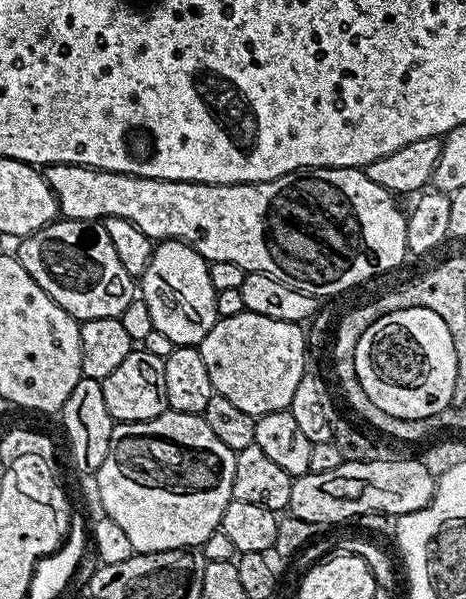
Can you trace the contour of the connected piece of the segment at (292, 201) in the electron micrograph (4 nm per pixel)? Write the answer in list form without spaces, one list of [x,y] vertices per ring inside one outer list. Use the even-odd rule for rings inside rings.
[[[50,164],[43,169],[46,182],[56,196],[56,207],[59,215],[66,220],[103,221],[105,216],[128,219],[142,234],[148,236],[153,242],[162,240],[185,240],[198,254],[202,254],[209,262],[234,262],[234,266],[242,266],[245,273],[265,272],[277,276],[280,280],[292,284],[306,294],[323,298],[323,296],[336,296],[339,292],[348,292],[351,288],[359,286],[363,280],[376,276],[379,272],[388,272],[392,268],[392,248],[399,244],[408,244],[407,219],[405,213],[396,209],[393,193],[387,192],[382,186],[370,182],[365,171],[358,168],[305,168],[298,172],[291,172],[279,176],[276,180],[267,180],[261,184],[199,184],[198,182],[170,182],[169,180],[155,180],[141,176],[127,176],[117,172],[98,170],[81,164]]]

